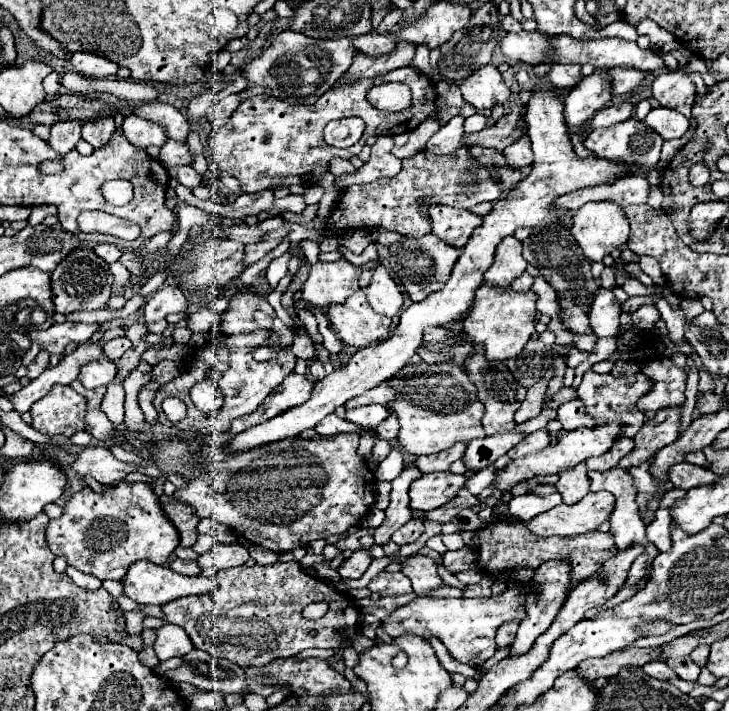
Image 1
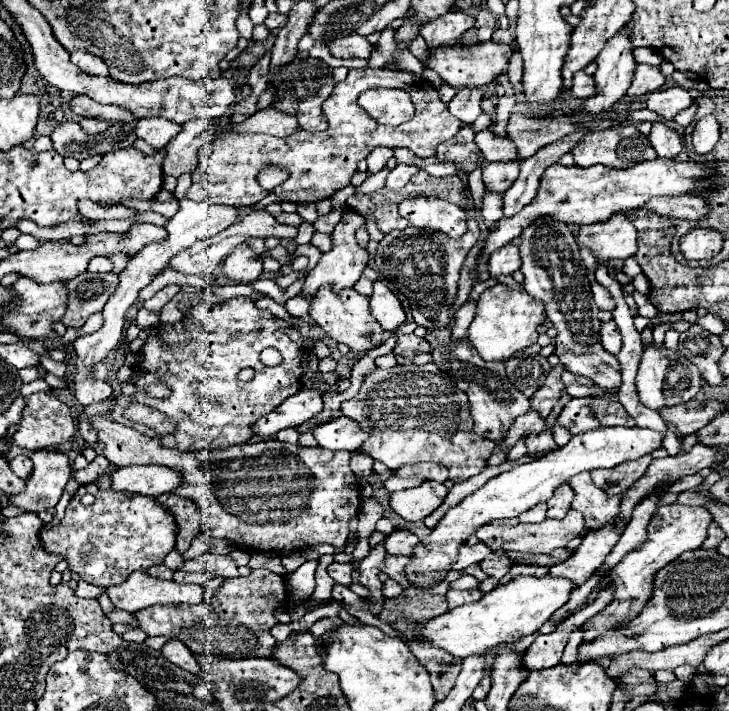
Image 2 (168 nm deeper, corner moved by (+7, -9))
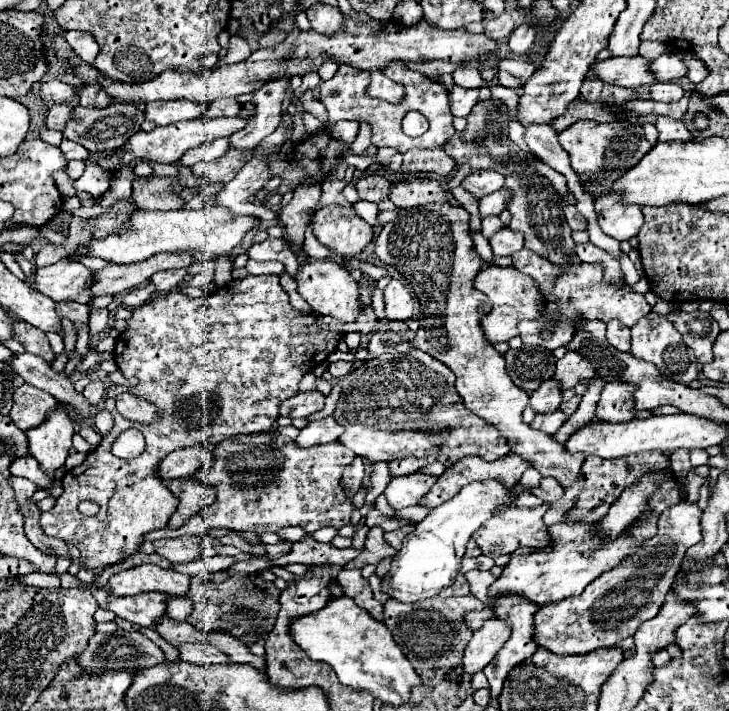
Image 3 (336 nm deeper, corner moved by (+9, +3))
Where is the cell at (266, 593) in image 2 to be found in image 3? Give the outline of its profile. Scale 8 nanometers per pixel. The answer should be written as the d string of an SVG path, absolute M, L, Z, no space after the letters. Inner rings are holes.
M108 592L108 604L104 608L138 626L152 626L166 612L164 598L166 594L158 592L146 592L136 596L114 596L112 592Z

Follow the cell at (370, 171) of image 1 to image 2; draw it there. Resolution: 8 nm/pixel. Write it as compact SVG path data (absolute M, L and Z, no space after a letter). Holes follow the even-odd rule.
M396 164L396 166L390 170L388 178L386 178L386 188L388 188L388 190L400 190L404 184L408 184L408 180L410 180L410 176L412 176L414 172L418 172L416 166Z

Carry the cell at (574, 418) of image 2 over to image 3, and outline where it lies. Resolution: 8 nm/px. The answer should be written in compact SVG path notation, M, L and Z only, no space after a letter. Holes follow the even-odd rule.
M610 382L602 390L602 398L596 406L596 416L600 420L634 420L636 404L634 404L634 384L626 382Z

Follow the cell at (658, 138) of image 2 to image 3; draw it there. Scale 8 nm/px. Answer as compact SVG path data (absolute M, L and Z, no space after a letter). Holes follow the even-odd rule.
M658 116L656 120L656 128L660 132L660 142L674 142L674 140L680 140L680 142L688 142L692 140L692 132L686 128L686 124L682 120L674 120L674 118L668 118L668 116Z

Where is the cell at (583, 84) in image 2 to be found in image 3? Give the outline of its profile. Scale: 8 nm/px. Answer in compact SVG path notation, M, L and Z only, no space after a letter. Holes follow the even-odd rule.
M636 56L636 58L610 58L604 62L596 62L592 72L606 84L616 84L624 88L640 88L646 84L654 84L656 76L646 68L650 60Z

